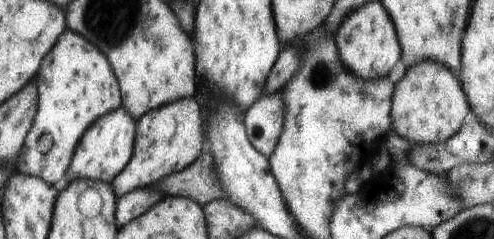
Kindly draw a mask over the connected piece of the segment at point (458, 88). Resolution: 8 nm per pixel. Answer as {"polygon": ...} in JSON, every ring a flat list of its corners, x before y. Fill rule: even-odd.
{"polygon":[[424,60,407,68,404,76,394,85,392,129,412,145,446,142,470,118,470,105,462,83,449,66]]}

